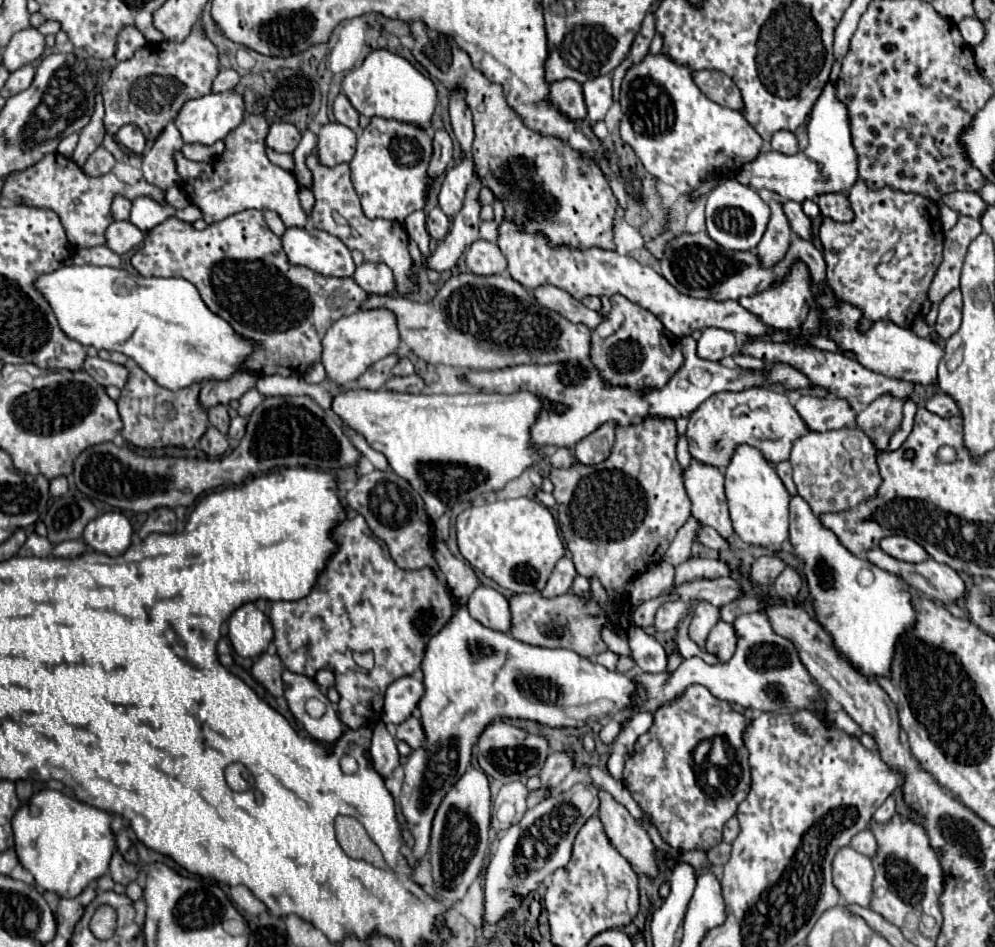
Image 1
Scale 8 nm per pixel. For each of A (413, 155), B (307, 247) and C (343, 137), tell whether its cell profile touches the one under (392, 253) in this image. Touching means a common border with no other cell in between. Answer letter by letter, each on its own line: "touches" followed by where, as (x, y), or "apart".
A: touches (361, 204)
B: touches (332, 235)
C: touches (326, 165)

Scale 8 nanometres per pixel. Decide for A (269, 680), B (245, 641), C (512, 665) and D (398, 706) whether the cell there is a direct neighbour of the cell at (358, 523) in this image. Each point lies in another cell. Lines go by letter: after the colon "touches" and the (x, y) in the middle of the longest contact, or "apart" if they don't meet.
A: touches (281, 661)
B: touches (271, 624)
C: touches (433, 636)
D: touches (387, 688)

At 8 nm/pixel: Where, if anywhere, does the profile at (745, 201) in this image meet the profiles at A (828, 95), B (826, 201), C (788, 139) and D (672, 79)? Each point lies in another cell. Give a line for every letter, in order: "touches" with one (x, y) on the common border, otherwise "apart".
A: touches (746, 185)
B: apart
C: apart
D: touches (727, 178)

